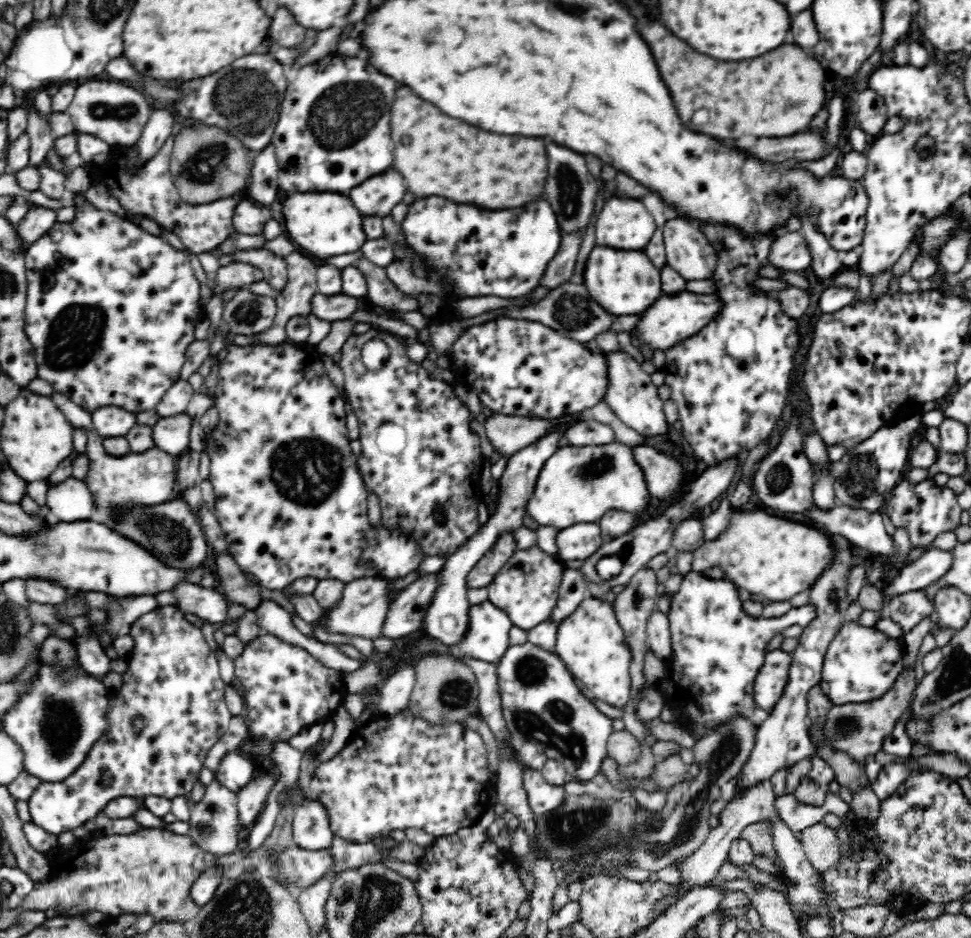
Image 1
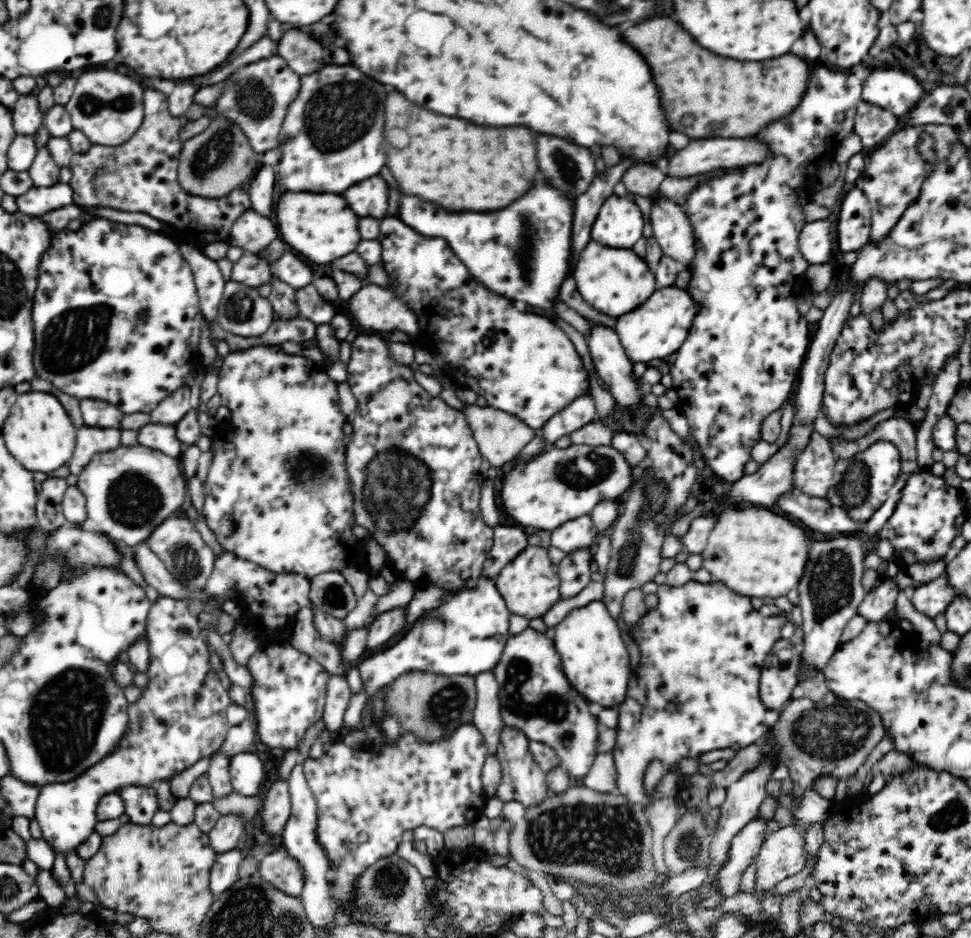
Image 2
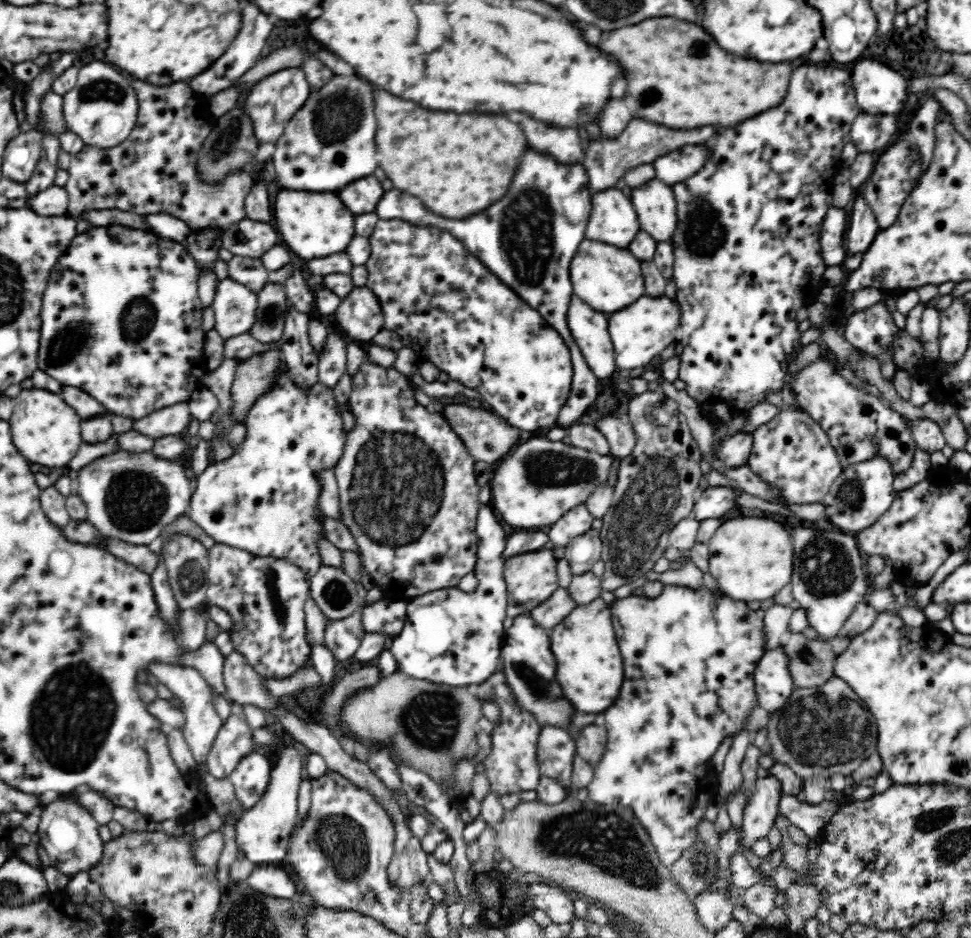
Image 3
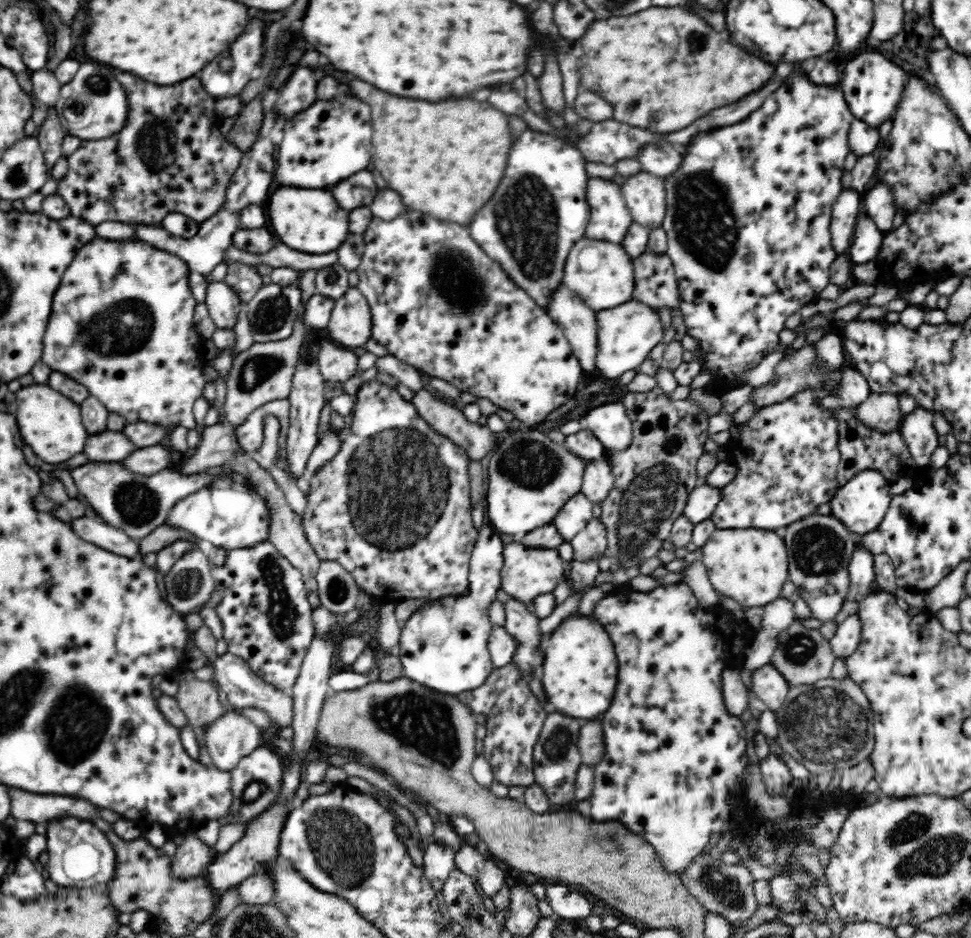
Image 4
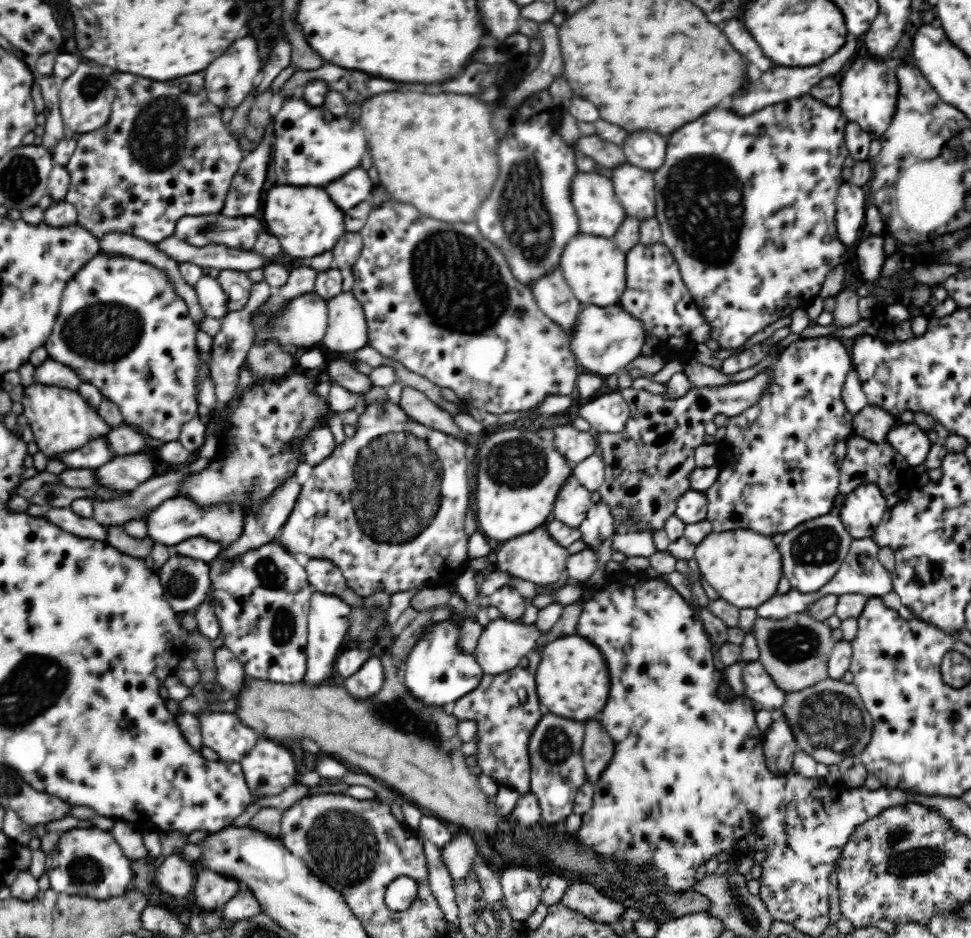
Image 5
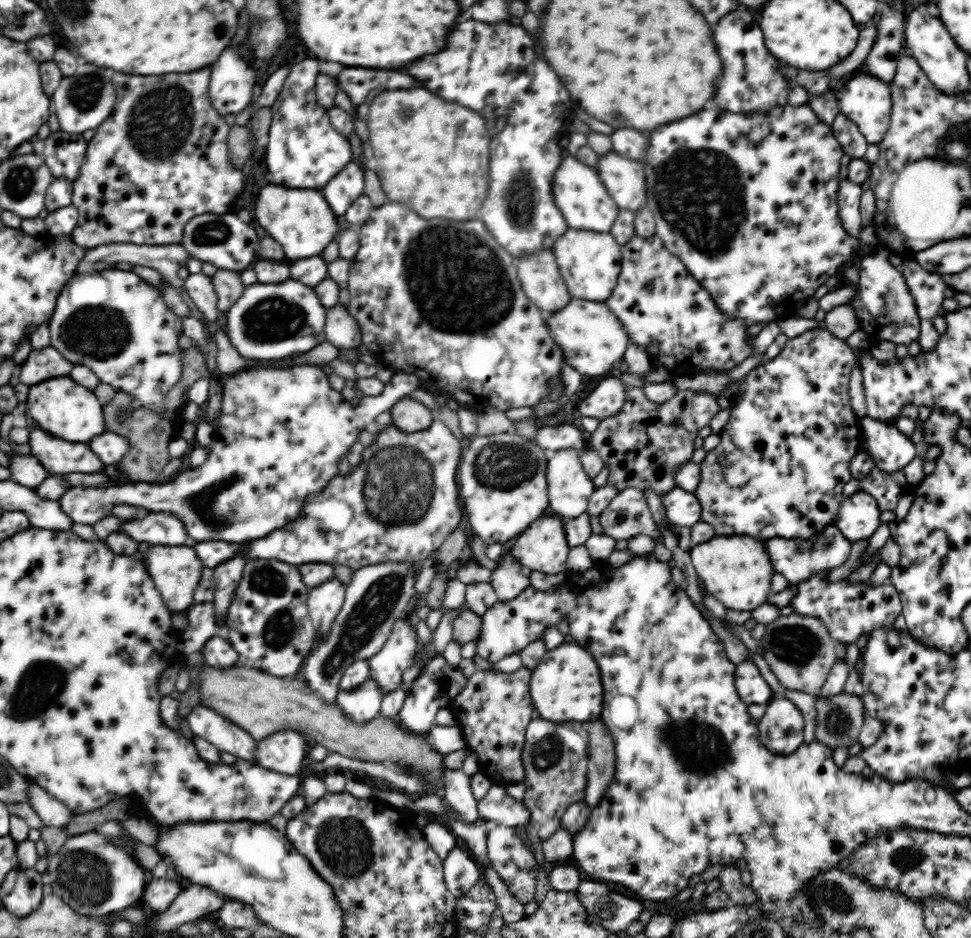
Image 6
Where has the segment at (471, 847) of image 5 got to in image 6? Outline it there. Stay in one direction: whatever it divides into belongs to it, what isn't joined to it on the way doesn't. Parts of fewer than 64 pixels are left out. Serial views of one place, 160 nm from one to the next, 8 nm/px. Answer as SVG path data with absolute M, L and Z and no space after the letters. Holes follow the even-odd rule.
M461 843L452 848L443 859L443 875L451 897L466 895L480 880L481 869L480 863Z

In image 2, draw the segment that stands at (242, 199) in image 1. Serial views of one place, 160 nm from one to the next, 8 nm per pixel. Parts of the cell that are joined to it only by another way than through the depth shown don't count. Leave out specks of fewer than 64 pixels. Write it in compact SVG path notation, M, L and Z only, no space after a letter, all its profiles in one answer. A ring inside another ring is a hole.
M246 210L231 226L231 240L228 243L251 253L258 253L267 248L276 236L278 230L270 218L260 216L254 210Z

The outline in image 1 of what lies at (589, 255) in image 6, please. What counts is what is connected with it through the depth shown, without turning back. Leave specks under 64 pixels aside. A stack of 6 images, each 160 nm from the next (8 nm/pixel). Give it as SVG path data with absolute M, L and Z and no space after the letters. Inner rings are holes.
M596 246L586 262L584 285L590 296L614 316L634 315L646 312L660 296L660 270L650 262L650 258L635 250L614 250Z

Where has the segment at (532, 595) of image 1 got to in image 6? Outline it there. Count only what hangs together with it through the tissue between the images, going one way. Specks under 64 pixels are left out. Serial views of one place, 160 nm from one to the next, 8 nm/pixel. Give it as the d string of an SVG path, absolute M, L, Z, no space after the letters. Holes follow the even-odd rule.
M549 513L518 535L508 554L527 571L555 575L566 571L570 550L564 535L563 519Z

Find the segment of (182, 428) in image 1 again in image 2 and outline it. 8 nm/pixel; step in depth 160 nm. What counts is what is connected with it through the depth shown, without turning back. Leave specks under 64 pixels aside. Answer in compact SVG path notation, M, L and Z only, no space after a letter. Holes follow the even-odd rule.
M151 422L137 430L139 444L172 457L179 457L184 445L177 437L175 424Z

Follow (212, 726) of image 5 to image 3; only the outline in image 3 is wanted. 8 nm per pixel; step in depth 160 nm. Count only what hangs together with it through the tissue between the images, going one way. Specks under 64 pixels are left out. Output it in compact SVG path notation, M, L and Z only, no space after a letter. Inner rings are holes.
M231 698L227 699L231 704L230 718L220 727L207 758L207 771L215 780L228 779L238 765L238 762L244 756L251 754L256 748L254 741L252 741L250 726L246 723L246 719L244 719L243 705L234 702Z

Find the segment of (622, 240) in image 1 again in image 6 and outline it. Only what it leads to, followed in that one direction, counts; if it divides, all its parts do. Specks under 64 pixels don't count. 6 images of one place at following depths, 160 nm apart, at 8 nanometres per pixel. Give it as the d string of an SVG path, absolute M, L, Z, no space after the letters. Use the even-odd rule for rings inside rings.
M566 154L554 175L554 200L570 228L611 232L620 208L606 192L596 170Z

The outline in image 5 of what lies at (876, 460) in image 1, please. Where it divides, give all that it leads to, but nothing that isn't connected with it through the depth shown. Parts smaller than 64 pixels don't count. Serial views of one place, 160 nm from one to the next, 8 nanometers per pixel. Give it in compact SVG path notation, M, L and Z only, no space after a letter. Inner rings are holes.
M868 482L844 496L838 515L854 539L868 538L874 534L888 508L880 487Z

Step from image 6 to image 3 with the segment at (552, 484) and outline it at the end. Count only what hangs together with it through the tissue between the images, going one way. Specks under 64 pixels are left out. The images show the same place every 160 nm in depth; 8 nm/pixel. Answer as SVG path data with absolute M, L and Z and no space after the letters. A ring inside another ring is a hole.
M584 504L569 510L545 531L554 546L566 547L571 540L592 529L592 520L594 517Z

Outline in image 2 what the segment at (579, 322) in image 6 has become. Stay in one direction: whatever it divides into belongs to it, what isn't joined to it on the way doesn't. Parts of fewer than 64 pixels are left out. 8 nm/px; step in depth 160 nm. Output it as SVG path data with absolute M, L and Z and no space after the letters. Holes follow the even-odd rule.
M676 286L662 288L654 292L654 296L646 300L646 304L617 318L616 333L629 360L634 363L648 363L654 358L663 359L682 347L690 334L693 318L698 312L700 308L686 289Z

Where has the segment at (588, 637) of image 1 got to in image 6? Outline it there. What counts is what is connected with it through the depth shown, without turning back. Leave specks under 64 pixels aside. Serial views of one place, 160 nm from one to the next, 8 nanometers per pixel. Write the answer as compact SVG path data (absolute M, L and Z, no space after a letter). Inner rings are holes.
M565 640L560 645L545 652L541 662L531 672L529 688L535 710L544 720L552 722L578 721L587 723L598 720L602 712L603 684L600 680L600 670L594 656L582 648L574 640Z

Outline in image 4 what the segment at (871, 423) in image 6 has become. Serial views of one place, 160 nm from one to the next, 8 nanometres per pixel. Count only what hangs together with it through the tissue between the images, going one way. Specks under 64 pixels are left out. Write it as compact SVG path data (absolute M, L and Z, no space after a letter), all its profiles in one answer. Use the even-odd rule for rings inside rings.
M917 405L913 412L904 415L898 429L911 452L917 471L924 472L929 467L933 450L939 447L939 434L933 425L932 411Z

